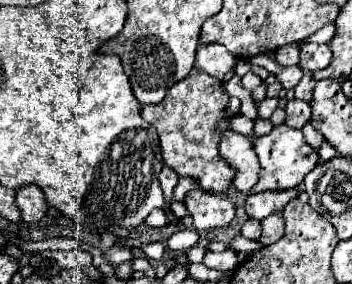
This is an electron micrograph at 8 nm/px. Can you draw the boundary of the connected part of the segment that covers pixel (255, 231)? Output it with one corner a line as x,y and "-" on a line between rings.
248,220
244,226
242,226
242,236
246,238
252,238
252,240
258,240
262,234
262,224
258,220

